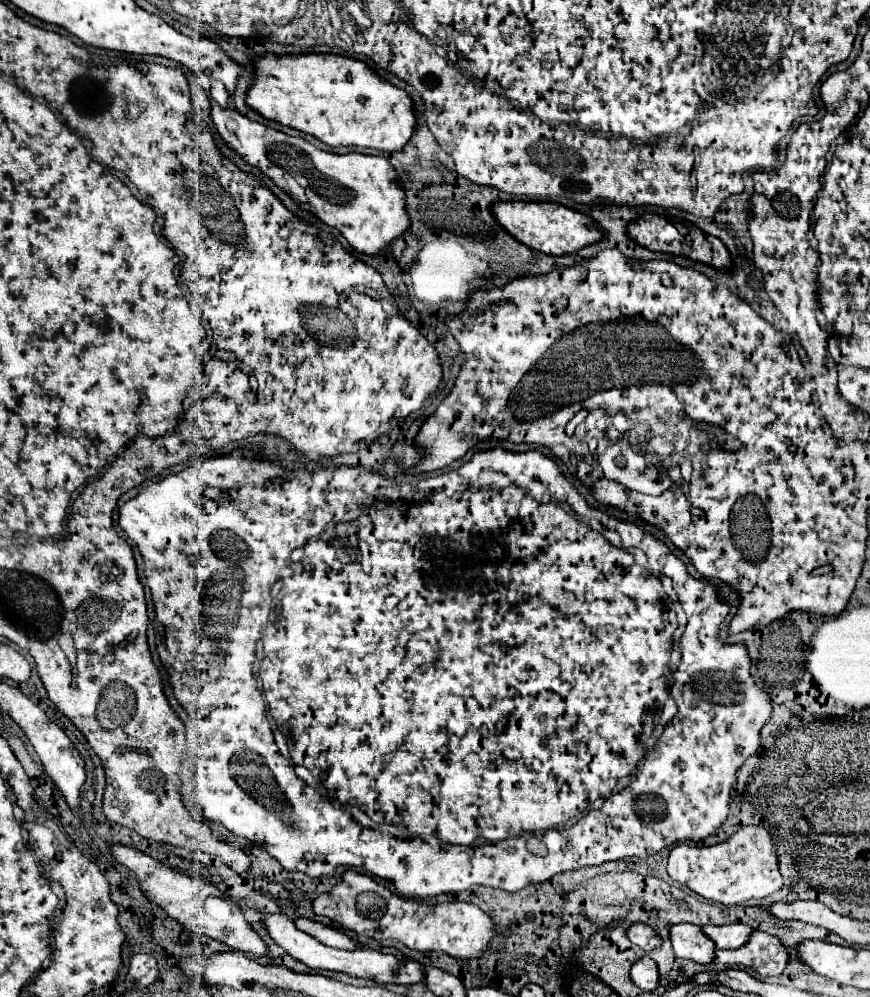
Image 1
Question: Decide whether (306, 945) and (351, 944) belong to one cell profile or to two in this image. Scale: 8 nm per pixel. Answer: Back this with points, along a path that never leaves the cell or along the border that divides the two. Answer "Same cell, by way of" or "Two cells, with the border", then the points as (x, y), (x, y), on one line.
Two cells, with the border (293, 919), (297, 929), (308, 933), (317, 941), (323, 943), (323, 945), (345, 951), (356, 951), (363, 948)

